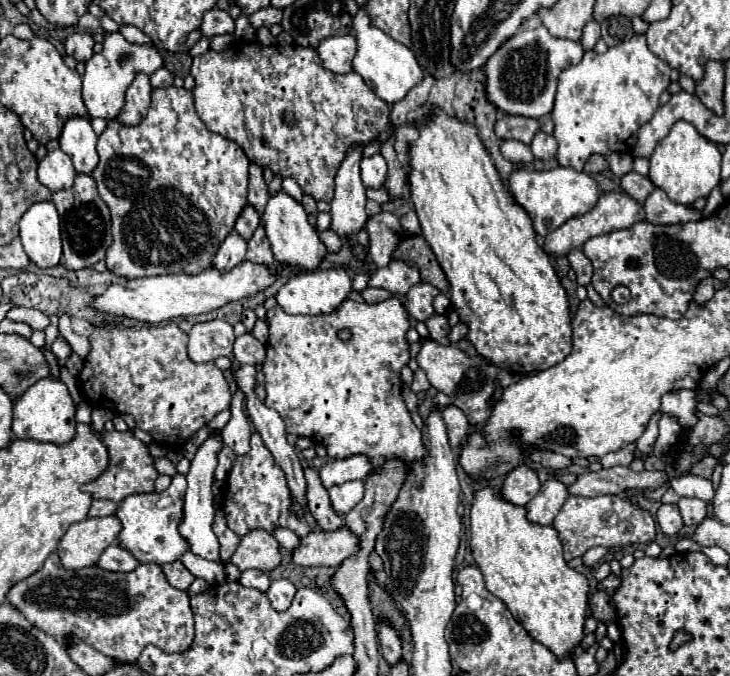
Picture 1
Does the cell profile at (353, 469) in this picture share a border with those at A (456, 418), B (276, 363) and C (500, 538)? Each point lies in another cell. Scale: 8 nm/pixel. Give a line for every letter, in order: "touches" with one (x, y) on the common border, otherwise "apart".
A: apart
B: touches (356, 454)
C: apart

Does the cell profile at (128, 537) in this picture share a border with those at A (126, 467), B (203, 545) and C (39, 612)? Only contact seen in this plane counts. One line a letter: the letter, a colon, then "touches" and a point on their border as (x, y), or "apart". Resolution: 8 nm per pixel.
A: touches (135, 494)
B: touches (183, 516)
C: touches (151, 562)

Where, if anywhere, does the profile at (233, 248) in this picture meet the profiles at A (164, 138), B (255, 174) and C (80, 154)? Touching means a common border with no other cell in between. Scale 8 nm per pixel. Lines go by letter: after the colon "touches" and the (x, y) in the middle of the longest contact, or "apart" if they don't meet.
A: touches (220, 245)
B: apart
C: apart

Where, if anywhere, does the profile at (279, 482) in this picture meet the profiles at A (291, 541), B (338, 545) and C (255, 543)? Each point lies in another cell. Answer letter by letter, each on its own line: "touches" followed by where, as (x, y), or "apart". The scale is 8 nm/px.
A: touches (288, 528)
B: touches (308, 533)
C: touches (256, 528)

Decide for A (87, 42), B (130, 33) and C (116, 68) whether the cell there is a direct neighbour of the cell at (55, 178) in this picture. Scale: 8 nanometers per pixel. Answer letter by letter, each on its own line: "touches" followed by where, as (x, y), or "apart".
A: apart
B: apart
C: apart

